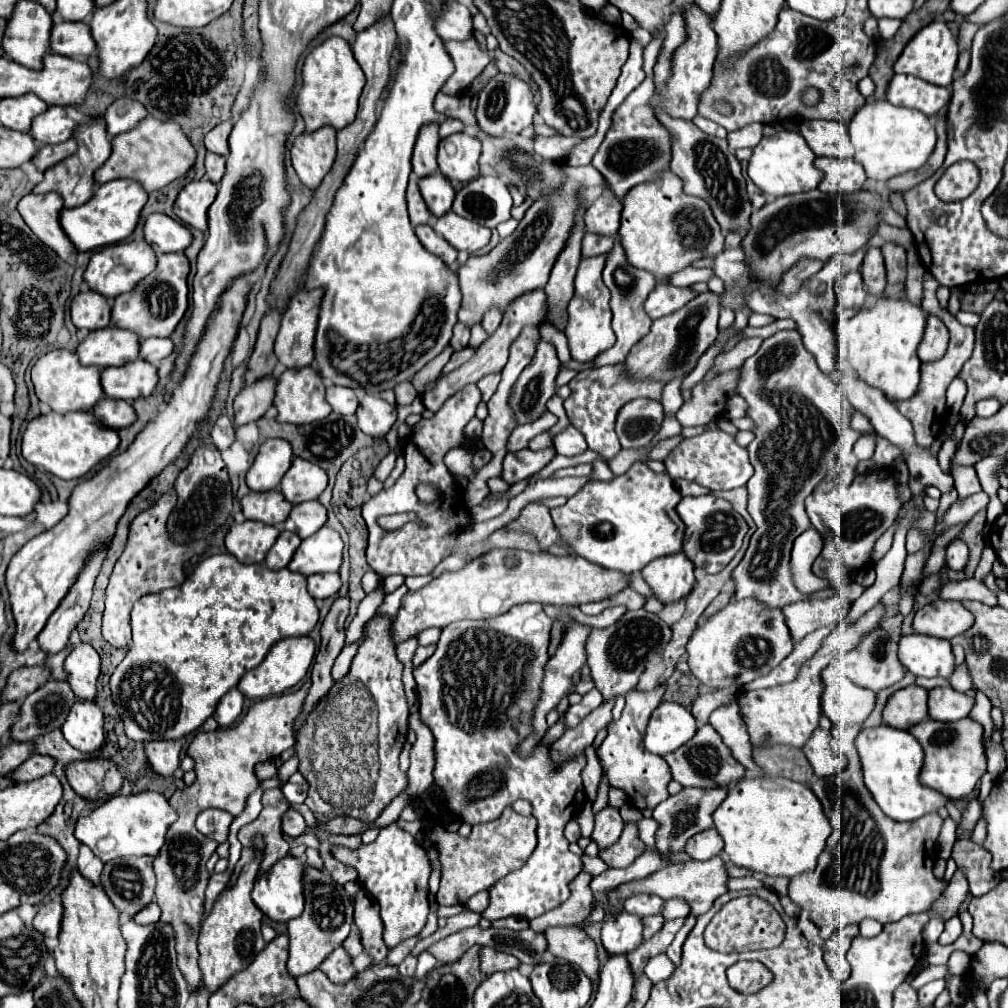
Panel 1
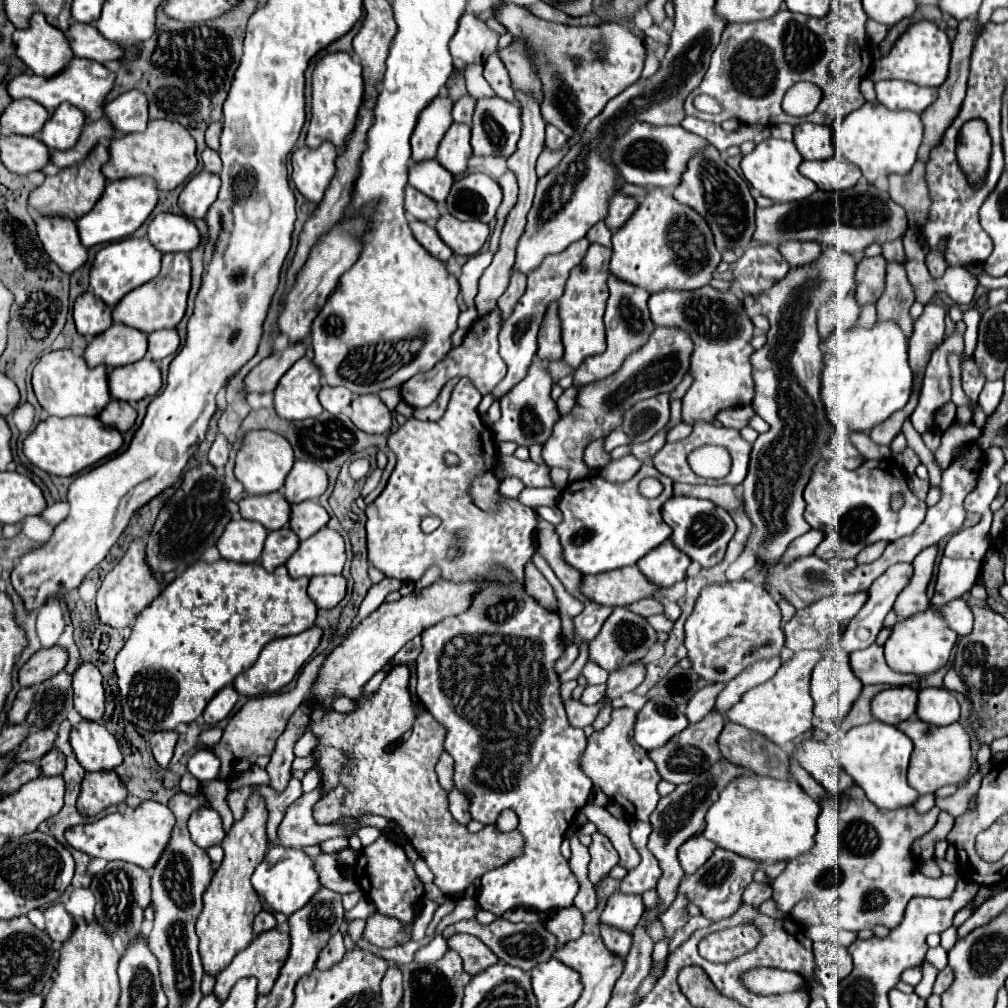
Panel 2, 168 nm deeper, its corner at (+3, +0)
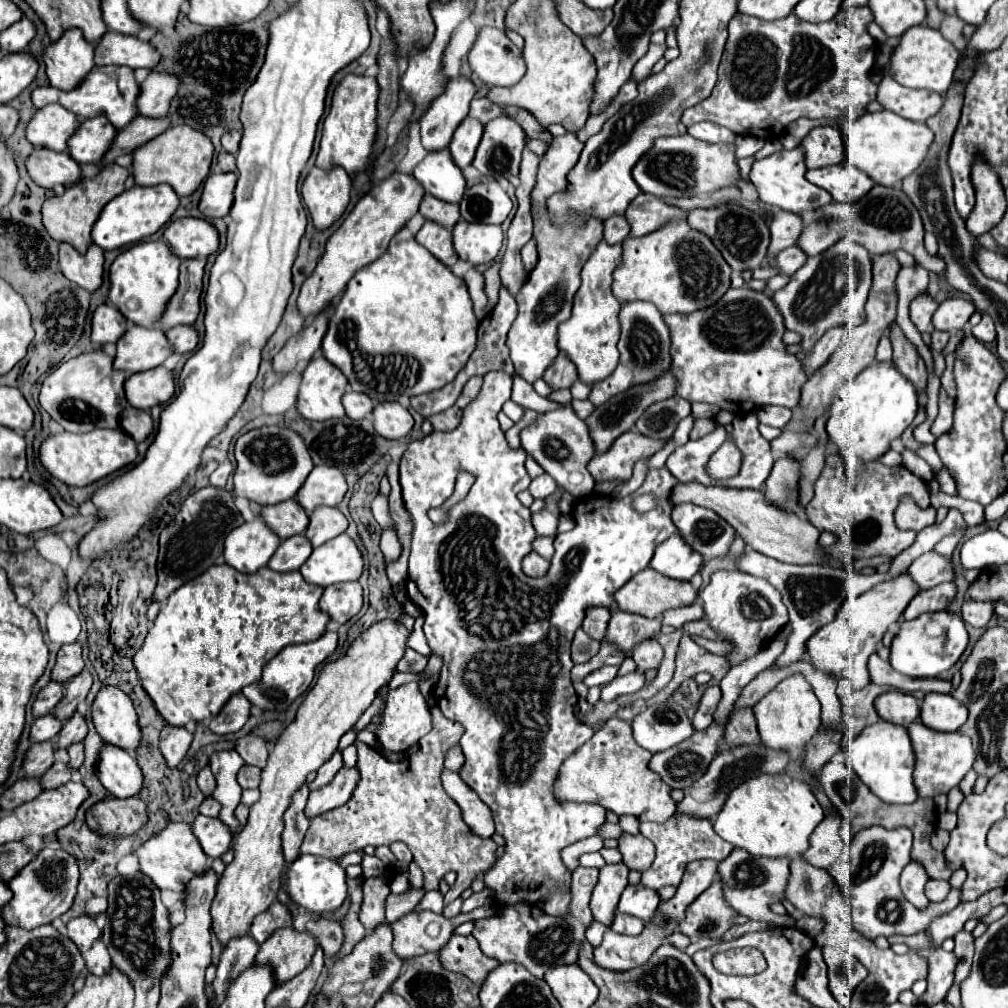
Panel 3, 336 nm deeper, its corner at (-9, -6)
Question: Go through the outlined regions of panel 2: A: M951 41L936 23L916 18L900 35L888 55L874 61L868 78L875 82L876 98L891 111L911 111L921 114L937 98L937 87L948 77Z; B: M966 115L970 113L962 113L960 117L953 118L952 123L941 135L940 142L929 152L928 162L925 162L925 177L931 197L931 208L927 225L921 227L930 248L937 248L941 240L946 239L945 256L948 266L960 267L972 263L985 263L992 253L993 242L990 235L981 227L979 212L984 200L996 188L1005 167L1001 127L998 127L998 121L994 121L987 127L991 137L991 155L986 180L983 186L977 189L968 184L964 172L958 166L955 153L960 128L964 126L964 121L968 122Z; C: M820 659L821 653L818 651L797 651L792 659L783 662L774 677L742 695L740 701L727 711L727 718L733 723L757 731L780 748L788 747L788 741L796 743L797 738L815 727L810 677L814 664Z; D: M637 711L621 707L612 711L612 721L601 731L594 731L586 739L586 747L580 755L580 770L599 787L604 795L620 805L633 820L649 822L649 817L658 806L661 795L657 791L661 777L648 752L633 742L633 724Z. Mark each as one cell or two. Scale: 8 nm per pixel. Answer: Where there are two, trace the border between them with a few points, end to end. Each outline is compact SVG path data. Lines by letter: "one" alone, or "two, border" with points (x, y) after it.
A: two, border (875, 82), (880, 79), (896, 78), (936, 88)
B: one
C: one
D: one

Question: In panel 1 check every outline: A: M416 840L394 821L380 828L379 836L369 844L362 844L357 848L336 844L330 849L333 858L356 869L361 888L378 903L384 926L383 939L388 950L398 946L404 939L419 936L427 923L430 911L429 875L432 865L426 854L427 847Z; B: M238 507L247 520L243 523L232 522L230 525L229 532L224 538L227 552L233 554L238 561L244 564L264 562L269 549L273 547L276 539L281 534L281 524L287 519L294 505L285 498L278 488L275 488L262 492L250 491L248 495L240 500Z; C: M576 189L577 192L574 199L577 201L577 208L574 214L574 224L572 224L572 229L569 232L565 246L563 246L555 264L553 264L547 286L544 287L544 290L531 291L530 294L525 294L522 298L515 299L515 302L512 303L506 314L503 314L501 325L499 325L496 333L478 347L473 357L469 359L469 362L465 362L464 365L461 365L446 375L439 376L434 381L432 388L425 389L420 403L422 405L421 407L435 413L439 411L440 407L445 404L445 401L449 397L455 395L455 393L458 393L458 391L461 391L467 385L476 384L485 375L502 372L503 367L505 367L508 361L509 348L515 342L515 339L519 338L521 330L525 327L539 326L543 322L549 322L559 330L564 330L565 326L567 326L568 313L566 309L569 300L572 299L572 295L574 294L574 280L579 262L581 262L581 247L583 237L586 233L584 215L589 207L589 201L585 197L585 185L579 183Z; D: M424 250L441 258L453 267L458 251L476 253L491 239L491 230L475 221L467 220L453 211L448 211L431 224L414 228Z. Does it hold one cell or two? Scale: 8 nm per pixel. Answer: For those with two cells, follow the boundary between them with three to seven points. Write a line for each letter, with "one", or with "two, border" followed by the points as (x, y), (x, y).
A: one
B: two, border (247, 520), (260, 520), (280, 527)
C: two, border (544, 290), (547, 304), (546, 321)
D: two, border (432, 224), (432, 227), (457, 251)

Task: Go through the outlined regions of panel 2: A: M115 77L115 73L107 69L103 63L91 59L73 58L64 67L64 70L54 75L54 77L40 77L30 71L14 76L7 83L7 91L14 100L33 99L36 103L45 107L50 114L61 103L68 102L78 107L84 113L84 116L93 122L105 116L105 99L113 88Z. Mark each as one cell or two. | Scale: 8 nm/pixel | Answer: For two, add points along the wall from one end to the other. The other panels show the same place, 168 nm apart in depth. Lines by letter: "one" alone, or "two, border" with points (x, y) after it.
A: one

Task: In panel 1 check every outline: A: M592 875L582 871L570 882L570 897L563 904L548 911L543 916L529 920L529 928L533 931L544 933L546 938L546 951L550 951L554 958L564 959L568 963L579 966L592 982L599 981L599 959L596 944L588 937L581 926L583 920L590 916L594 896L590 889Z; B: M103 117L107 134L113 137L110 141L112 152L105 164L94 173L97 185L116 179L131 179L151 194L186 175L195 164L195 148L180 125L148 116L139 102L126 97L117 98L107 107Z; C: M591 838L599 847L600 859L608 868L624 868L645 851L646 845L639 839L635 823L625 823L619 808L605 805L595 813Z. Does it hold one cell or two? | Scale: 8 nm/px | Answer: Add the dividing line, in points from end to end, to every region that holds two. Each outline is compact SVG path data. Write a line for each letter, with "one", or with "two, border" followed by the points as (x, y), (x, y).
A: two, border (579, 926), (574, 924), (555, 925), (548, 927), (543, 932)
B: two, border (148, 116), (145, 116), (130, 129), (120, 132), (113, 137)
C: two, border (626, 823), (615, 842), (600, 850)

